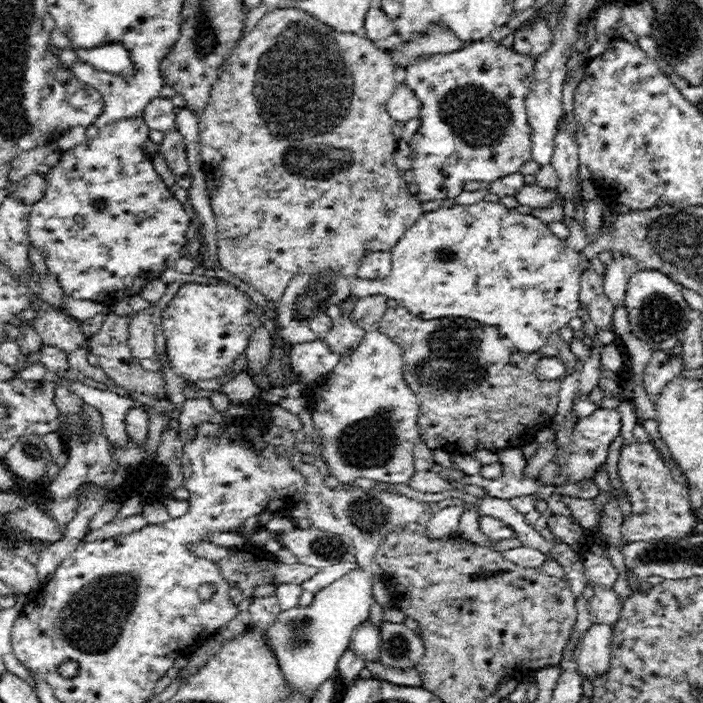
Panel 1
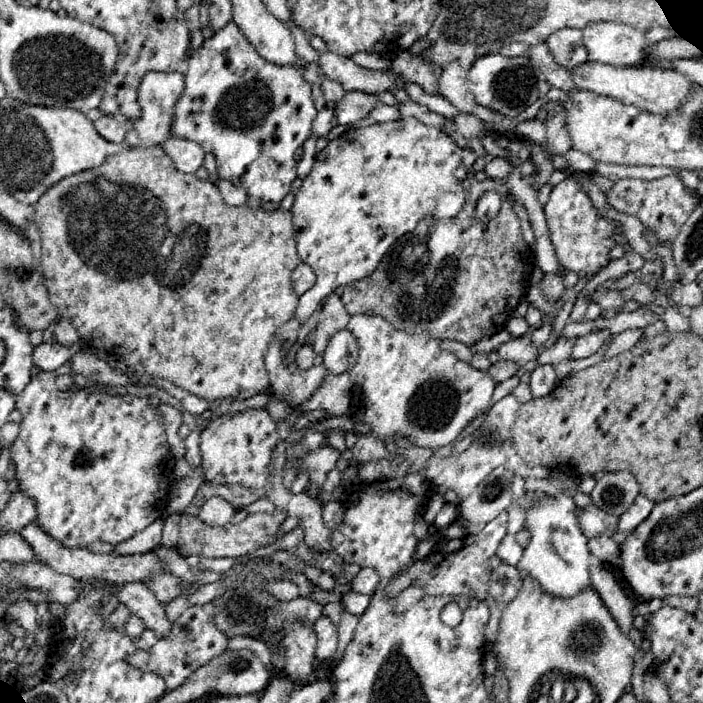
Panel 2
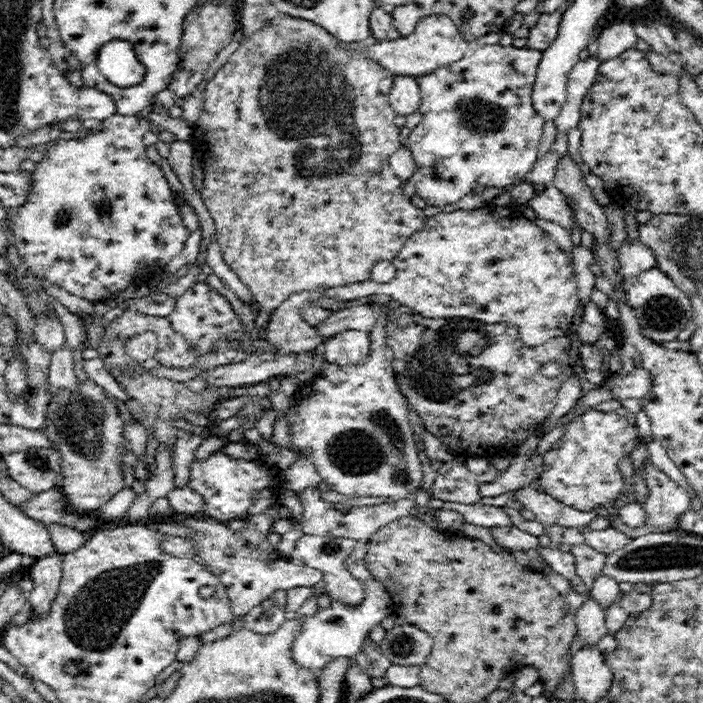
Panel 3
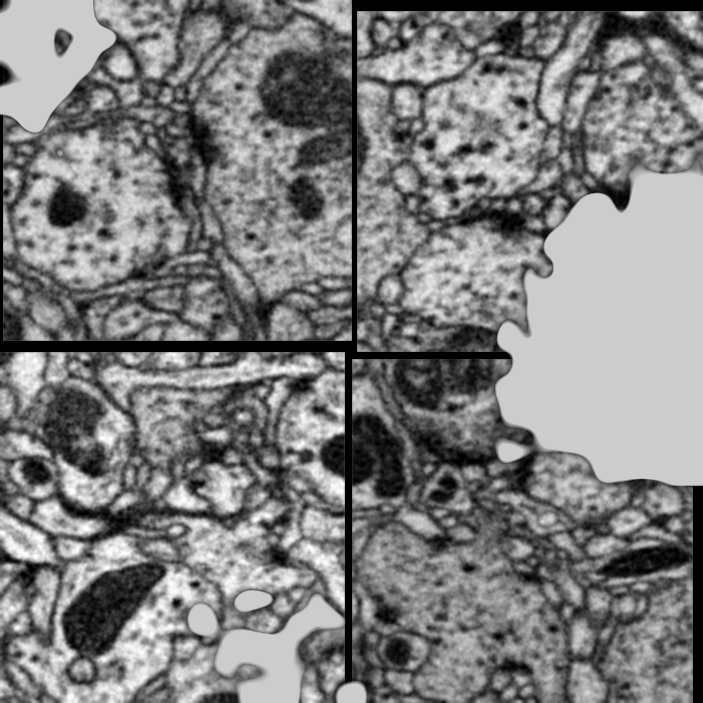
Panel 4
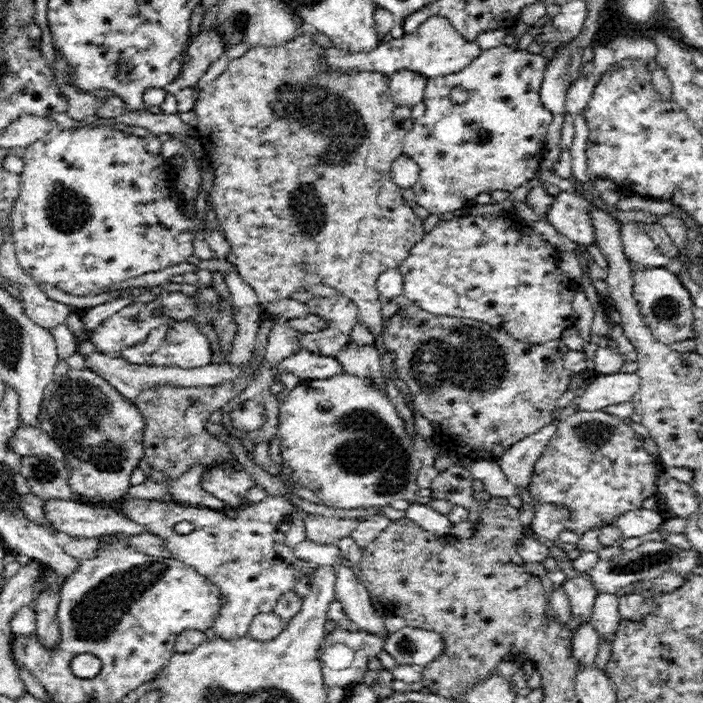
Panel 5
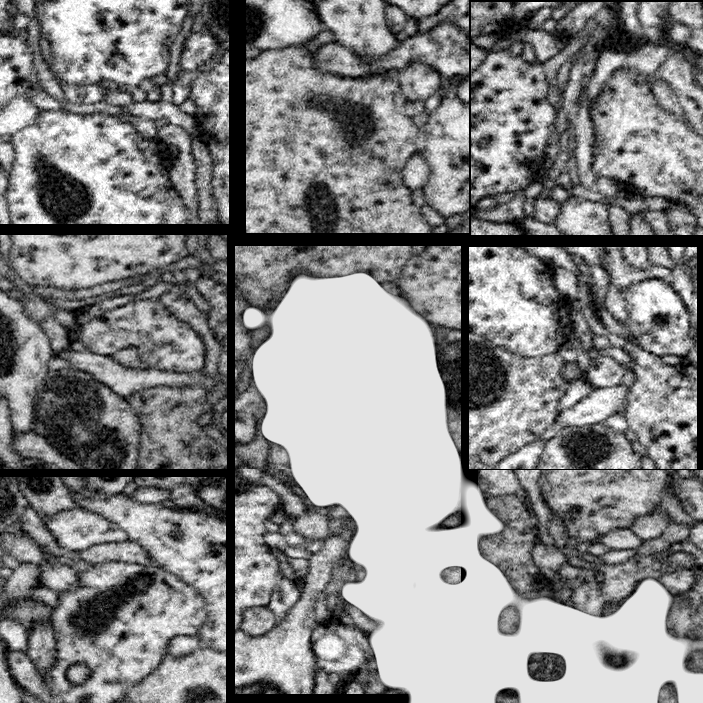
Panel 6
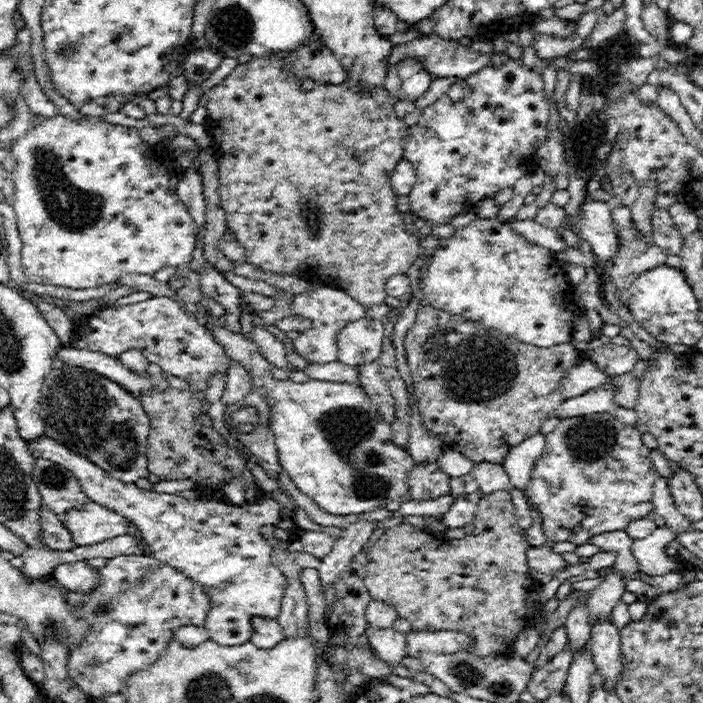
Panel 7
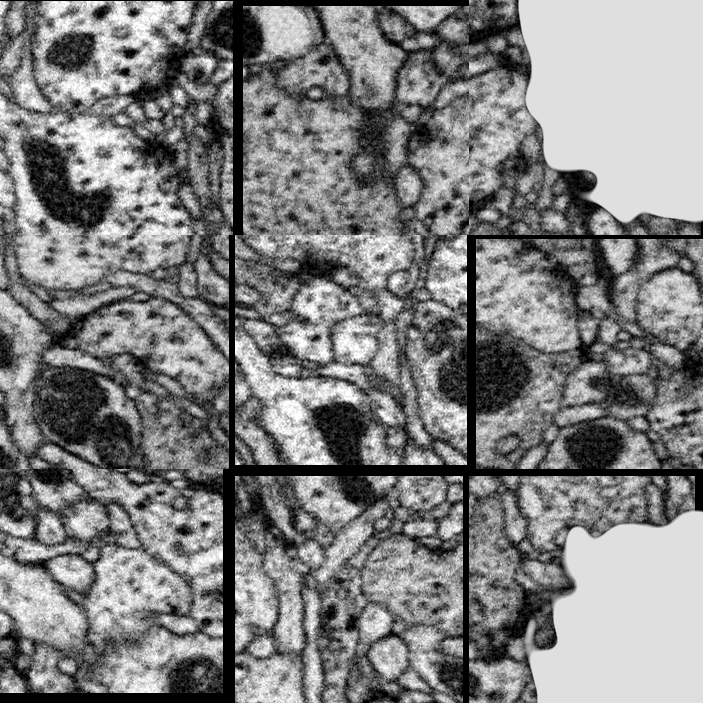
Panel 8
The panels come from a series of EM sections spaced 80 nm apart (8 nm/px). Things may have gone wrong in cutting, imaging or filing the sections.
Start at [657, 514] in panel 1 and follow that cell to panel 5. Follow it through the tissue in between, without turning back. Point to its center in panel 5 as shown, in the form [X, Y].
[684, 500]

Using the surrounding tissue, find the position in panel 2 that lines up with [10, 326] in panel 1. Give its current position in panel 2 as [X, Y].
[120, 604]

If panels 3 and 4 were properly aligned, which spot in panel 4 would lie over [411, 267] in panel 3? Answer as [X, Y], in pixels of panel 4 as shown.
[415, 277]

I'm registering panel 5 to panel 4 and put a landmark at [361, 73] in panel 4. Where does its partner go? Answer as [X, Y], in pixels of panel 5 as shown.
[361, 62]

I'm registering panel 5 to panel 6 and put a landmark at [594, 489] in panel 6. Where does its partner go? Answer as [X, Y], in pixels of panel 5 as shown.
[585, 488]

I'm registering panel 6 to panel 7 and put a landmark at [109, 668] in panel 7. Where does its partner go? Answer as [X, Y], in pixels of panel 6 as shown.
[100, 676]

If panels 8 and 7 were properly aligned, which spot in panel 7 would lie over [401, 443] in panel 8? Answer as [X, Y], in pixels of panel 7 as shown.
[403, 447]

